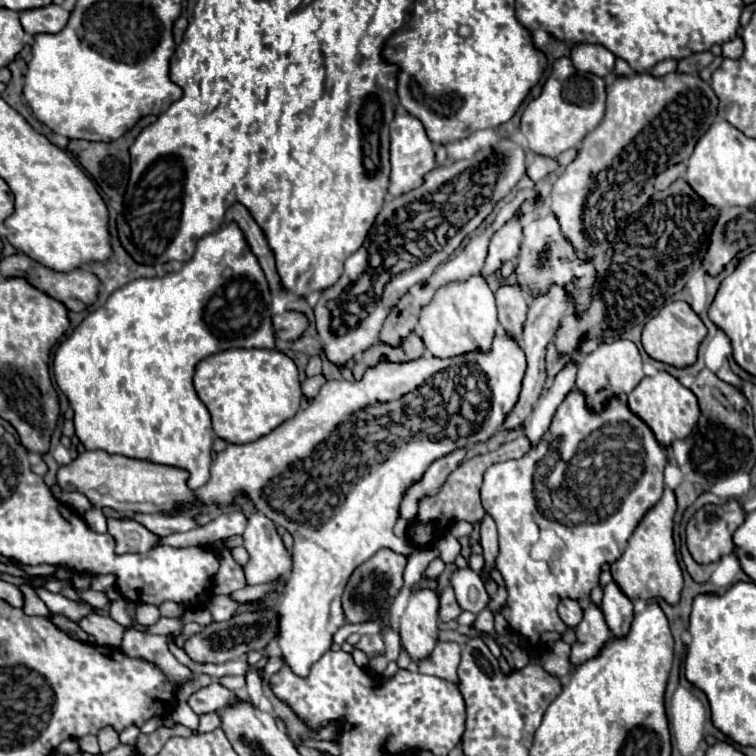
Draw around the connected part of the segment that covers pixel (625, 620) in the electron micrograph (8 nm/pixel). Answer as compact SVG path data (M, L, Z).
M610 582L604 588L604 600L602 600L600 610L606 618L606 624L612 636L624 638L632 626L634 608L632 608L632 602L620 592L620 588L614 582Z

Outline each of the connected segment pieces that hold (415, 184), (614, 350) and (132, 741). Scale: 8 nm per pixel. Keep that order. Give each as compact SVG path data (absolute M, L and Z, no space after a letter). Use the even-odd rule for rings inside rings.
M398 110L394 122L390 124L390 162L392 162L392 174L390 174L388 192L392 196L402 196L406 192L420 188L424 184L426 172L430 172L436 166L432 142L428 140L422 122L410 116L406 110Z
M616 340L612 344L600 344L594 352L590 352L582 364L578 366L578 378L576 388L584 394L586 406L592 412L600 412L608 406L612 398L624 398L636 384L644 378L642 370L642 358L634 342L630 340Z
M128 726L126 730L120 732L120 742L134 748L136 746L136 740L138 740L138 734L140 734L140 730L136 726Z

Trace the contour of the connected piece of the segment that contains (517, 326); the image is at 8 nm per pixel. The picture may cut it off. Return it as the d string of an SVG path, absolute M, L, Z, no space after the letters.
M518 284L512 286L500 286L496 292L496 304L498 304L498 320L502 324L502 330L518 340L524 330L524 322L528 316L528 298L518 288Z

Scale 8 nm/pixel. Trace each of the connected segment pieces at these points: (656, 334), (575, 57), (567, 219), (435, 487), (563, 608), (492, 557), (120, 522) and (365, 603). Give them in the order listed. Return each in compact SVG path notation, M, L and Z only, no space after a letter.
M672 302L664 306L652 320L648 320L642 332L642 346L650 358L676 368L686 368L696 362L698 346L704 340L704 336L706 336L706 326L694 314L694 310L686 302Z
M576 44L572 46L572 62L578 70L604 78L614 70L616 56L598 44Z
M644 72L636 76L614 78L606 92L606 114L602 122L590 134L586 134L580 146L580 156L570 162L562 176L558 176L552 184L552 212L558 216L564 236L568 236L580 256L588 258L604 256L624 220L650 200L654 194L654 180L664 168L668 168L668 160L680 160L680 156L692 154L696 142L716 120L718 108L714 90L698 74L672 72L662 78L652 78L648 72Z
M460 448L460 450L454 450L450 452L448 456L442 456L438 458L436 462L432 462L428 466L428 470L424 472L424 476L410 484L404 498L402 498L402 504L400 504L400 518L404 520L412 520L416 514L418 514L418 504L422 498L426 496L436 496L440 492L440 488L444 486L446 478L460 466L460 462L464 460L468 448Z
M562 600L558 614L568 628L576 628L580 624L580 620L584 618L584 610L580 608L580 604L576 600Z
M488 514L480 522L480 544L484 550L484 568L480 576L482 580L486 580L490 578L490 572L496 568L496 558L498 558L498 532L494 520Z
M108 516L108 534L116 540L116 552L148 552L162 538L130 516Z
M382 548L360 568L356 568L352 578L348 580L348 588L342 598L344 612L348 614L348 622L364 622L364 620L380 622L380 618L390 610L390 602L394 600L394 596L402 586L404 566L406 566L406 556L396 554L390 548Z

